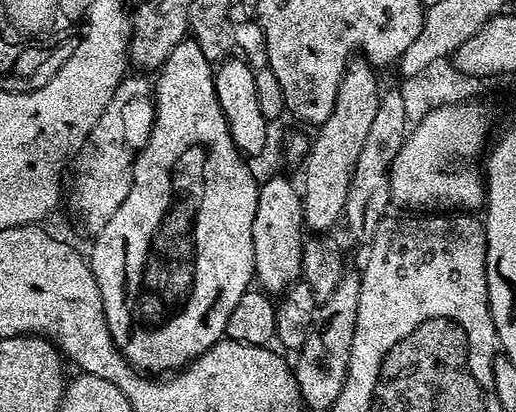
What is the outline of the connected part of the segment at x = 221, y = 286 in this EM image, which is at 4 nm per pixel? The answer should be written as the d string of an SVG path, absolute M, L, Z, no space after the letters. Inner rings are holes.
M187 37L172 49L172 53L162 63L154 83L154 124L150 140L146 142L144 150L138 154L134 163L134 176L128 189L128 197L112 213L112 221L104 225L104 229L93 240L94 248L88 251L88 262L92 273L96 277L96 285L100 285L100 297L104 301L104 313L108 321L108 329L120 349L120 353L131 365L143 373L173 373L200 357L212 345L226 334L228 317L232 309L244 297L246 291L251 290L254 274L254 250L252 249L252 221L256 221L256 201L260 183L254 179L250 172L250 164L244 158L238 145L226 129L226 118L220 109L220 101L216 97L214 88L214 72L212 61L204 57L200 45L193 37ZM206 143L206 159L182 159L182 154L189 147L198 147Z

